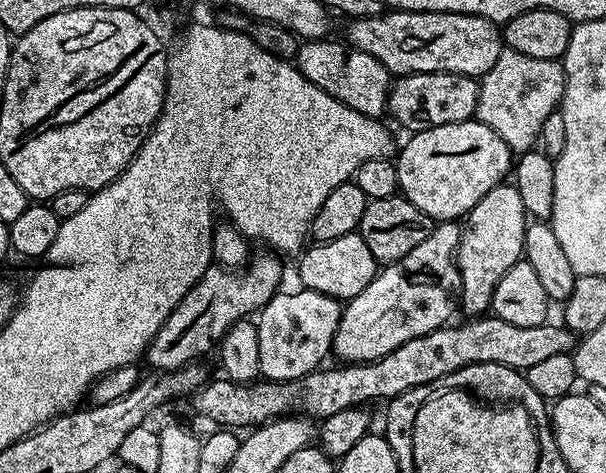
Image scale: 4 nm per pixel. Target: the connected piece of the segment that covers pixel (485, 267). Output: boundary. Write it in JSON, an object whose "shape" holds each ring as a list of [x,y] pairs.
{"shape":[[[507,181],[489,189],[489,193],[485,193],[485,197],[473,205],[462,224],[457,252],[462,310],[464,307],[471,311],[467,313],[483,313],[490,308],[497,281],[501,281],[501,277],[505,277],[505,273],[509,273],[509,269],[523,259],[528,222],[529,216],[521,205],[521,193]]]}

